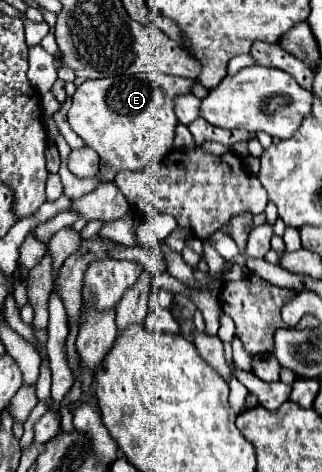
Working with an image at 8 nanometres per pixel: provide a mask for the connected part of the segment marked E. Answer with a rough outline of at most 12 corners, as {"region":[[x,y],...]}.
{"region":[[86,80],[68,122],[110,170],[170,152],[176,98],[196,80]]}

